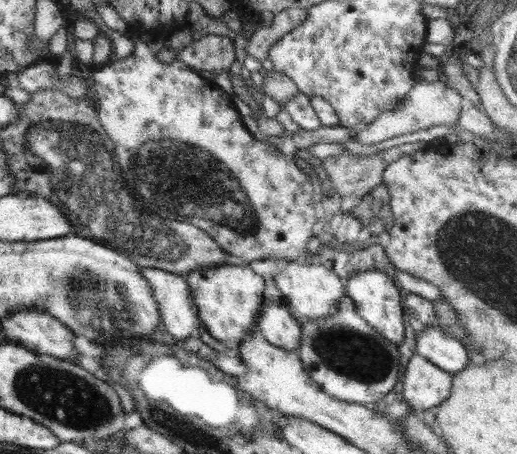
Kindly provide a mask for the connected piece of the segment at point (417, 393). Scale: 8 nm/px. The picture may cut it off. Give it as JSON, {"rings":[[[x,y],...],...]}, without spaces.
{"rings":[[[416,354],[407,365],[402,396],[411,408],[422,412],[443,403],[449,397],[452,385],[452,374]]]}

